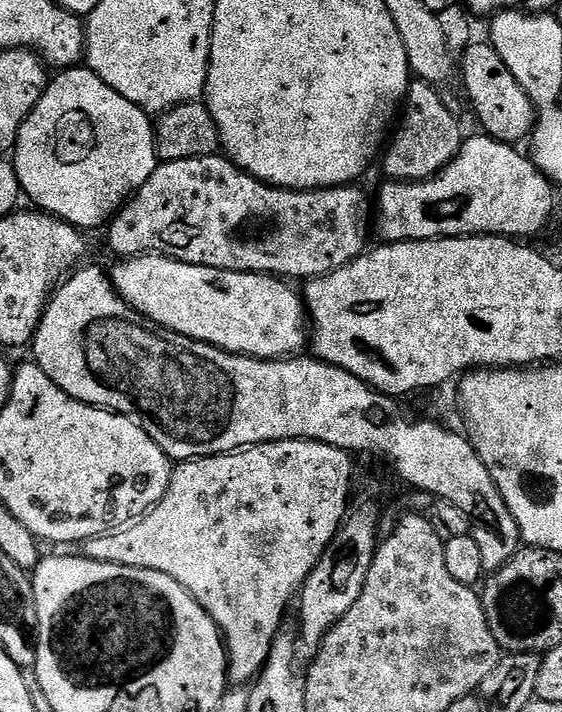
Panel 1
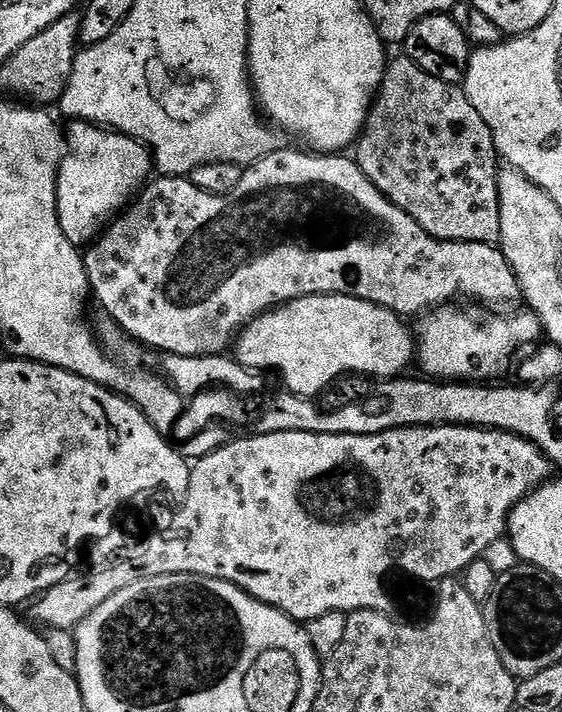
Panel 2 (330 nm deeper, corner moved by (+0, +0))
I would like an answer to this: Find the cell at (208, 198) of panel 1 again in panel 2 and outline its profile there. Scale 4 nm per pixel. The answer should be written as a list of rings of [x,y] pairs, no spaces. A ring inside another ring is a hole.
[[[289,146],[280,149],[278,152],[271,152],[268,156],[263,156],[261,160],[255,160],[253,164],[247,165],[242,174],[242,182],[236,187],[236,192],[242,194],[243,192],[264,192],[261,196],[252,196],[249,200],[232,200],[236,198],[229,198],[228,196],[213,196],[212,193],[202,190],[198,186],[194,186],[191,179],[182,176],[160,176],[153,179],[151,183],[143,189],[142,195],[125,211],[123,214],[117,215],[105,227],[104,231],[100,233],[98,239],[91,245],[90,251],[86,256],[86,267],[88,270],[88,283],[90,285],[91,295],[129,332],[132,336],[137,336],[144,344],[149,344],[152,348],[161,348],[164,354],[171,354],[174,356],[219,356],[227,353],[233,347],[234,341],[241,328],[247,326],[255,316],[262,315],[263,312],[269,311],[279,305],[287,304],[290,300],[297,300],[303,296],[353,296],[359,300],[369,300],[372,304],[377,304],[383,308],[388,308],[391,312],[399,314],[401,317],[409,318],[415,317],[417,314],[427,313],[429,310],[435,309],[437,306],[447,305],[455,298],[459,292],[465,292],[468,296],[473,296],[473,301],[479,302],[484,306],[496,306],[492,304],[512,304],[515,300],[521,299],[520,287],[516,281],[516,275],[511,266],[508,265],[508,260],[504,257],[503,252],[495,244],[483,244],[482,242],[454,242],[453,240],[439,240],[430,234],[426,234],[426,230],[422,230],[422,226],[418,226],[418,222],[414,222],[414,218],[410,218],[398,206],[394,206],[394,202],[387,200],[385,196],[378,190],[378,186],[374,186],[374,182],[370,182],[370,178],[366,178],[366,174],[362,174],[359,164],[355,159],[349,158],[344,154],[313,154],[308,152],[295,152],[295,147]]]

